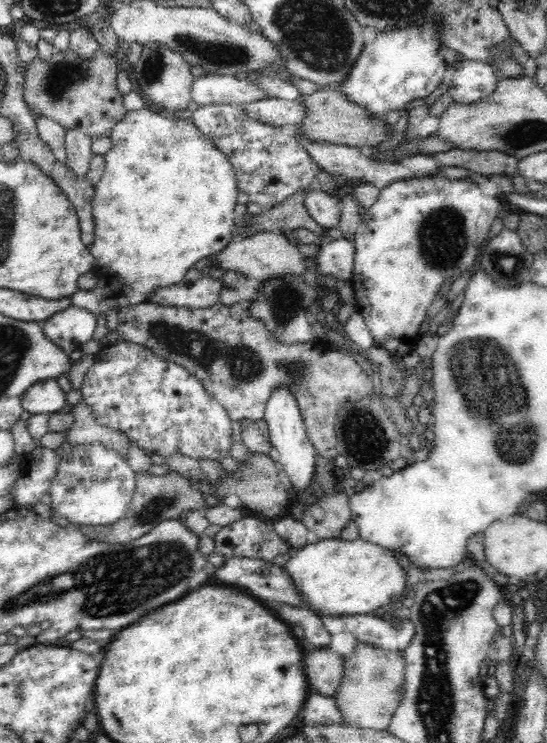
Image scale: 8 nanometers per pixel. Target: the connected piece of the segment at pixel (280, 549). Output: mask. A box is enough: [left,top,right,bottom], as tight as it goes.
[213,516,294,561]

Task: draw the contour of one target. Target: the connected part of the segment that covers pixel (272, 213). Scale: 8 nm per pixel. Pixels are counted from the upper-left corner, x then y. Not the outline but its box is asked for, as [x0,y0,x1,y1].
[233,190,329,241]

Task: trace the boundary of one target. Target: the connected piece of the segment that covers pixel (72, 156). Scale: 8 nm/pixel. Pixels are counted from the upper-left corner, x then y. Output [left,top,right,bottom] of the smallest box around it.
[64,128,94,177]

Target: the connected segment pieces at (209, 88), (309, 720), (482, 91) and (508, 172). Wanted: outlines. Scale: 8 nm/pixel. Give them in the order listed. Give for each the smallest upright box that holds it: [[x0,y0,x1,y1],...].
[[191,72,270,106],[298,690,343,726],[447,59,498,104],[426,148,521,177]]

